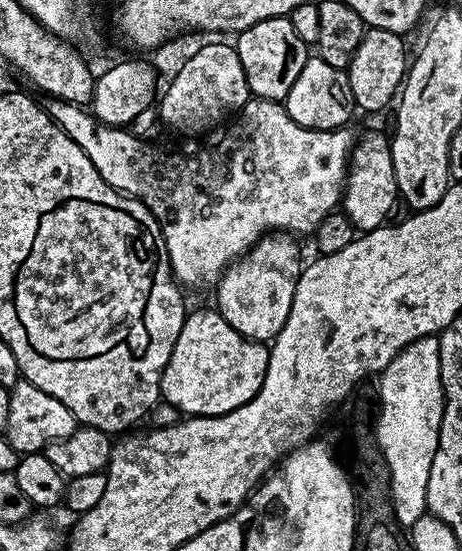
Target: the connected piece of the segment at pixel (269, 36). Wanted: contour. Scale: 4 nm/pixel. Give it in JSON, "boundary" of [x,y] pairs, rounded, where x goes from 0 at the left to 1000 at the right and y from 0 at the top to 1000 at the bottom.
{"boundary":[[[628,31],[565,36],[535,54],[515,56],[511,69],[517,71],[506,71],[504,82],[519,102],[541,169],[593,185],[619,180],[634,145],[652,138],[652,123],[660,123],[669,103],[669,80],[643,65]]]}

